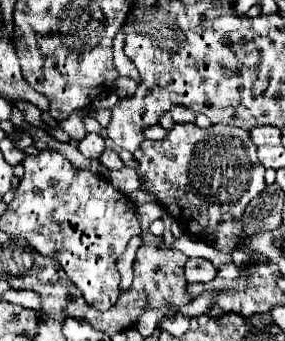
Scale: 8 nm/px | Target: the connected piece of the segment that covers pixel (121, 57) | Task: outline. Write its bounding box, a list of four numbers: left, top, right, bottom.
[114,37,138,81]

